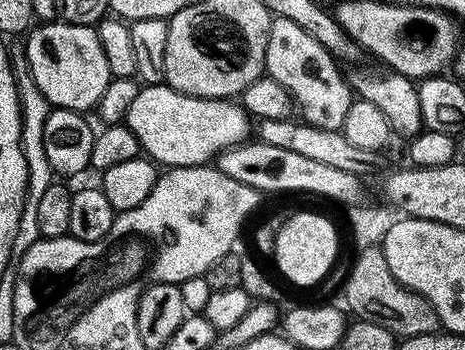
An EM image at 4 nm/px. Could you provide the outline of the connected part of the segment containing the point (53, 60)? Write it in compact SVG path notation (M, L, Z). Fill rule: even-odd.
M55 21L35 26L29 32L30 39L30 75L38 86L37 94L50 104L51 108L62 113L90 113L99 106L112 85L106 43L94 27L81 27Z

